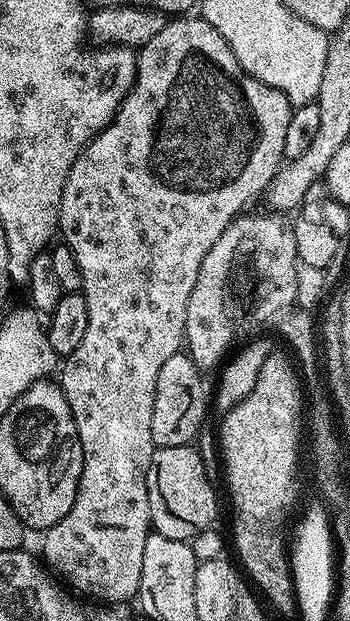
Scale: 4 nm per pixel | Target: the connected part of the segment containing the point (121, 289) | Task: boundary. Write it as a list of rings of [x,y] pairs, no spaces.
[[[177,16],[166,21],[163,32],[159,32],[159,36],[151,36],[151,40],[147,40],[147,44],[140,47],[136,55],[137,70],[132,89],[122,99],[105,129],[89,141],[88,146],[77,155],[73,165],[68,167],[59,207],[59,234],[60,237],[65,237],[62,238],[64,245],[69,246],[75,256],[75,264],[81,273],[80,293],[85,295],[87,304],[87,332],[83,332],[83,344],[79,344],[79,348],[75,348],[75,352],[64,359],[59,370],[61,392],[65,395],[69,411],[73,414],[77,439],[81,445],[81,475],[77,481],[77,494],[69,505],[69,511],[50,530],[44,531],[42,559],[58,577],[63,576],[67,582],[65,584],[72,591],[78,595],[85,594],[103,600],[105,602],[102,603],[105,604],[121,602],[137,593],[142,570],[142,544],[151,532],[145,474],[149,470],[149,461],[155,449],[151,440],[155,380],[159,376],[163,360],[182,349],[187,300],[191,296],[191,288],[195,288],[203,256],[207,256],[215,240],[219,240],[219,236],[229,227],[230,222],[246,209],[244,196],[233,194],[229,185],[232,182],[241,182],[243,193],[260,192],[261,177],[264,174],[275,174],[282,161],[281,149],[285,143],[287,124],[294,112],[294,107],[290,106],[283,92],[245,73],[243,67],[235,60],[231,48],[223,40],[223,36],[219,36],[219,32],[215,32],[215,28],[211,28],[211,24],[207,24],[207,20],[200,16]]]

